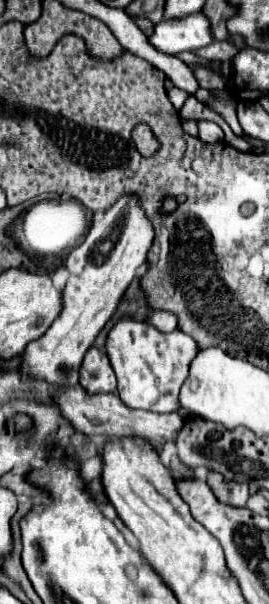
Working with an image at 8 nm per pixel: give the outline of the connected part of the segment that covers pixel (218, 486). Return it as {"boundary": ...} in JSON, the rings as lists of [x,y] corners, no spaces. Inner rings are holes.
{"boundary":[[[209,470],[207,472],[207,482],[211,482],[211,488],[215,488],[215,494],[219,496],[219,500],[243,508],[247,498],[249,498],[249,486],[247,482],[227,482],[225,476],[221,472]]]}

